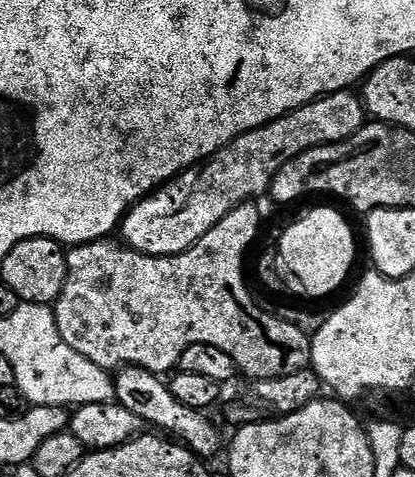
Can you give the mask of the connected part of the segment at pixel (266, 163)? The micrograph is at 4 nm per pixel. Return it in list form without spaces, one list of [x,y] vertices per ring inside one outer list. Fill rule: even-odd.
[[[342,89],[336,93],[325,93],[316,101],[297,107],[291,113],[286,113],[284,117],[270,121],[268,125],[243,133],[236,141],[230,141],[226,147],[207,158],[198,167],[184,172],[168,181],[158,191],[144,197],[139,204],[133,205],[123,218],[122,240],[130,249],[135,249],[139,253],[148,253],[154,257],[175,257],[186,249],[192,249],[206,233],[213,231],[213,227],[217,227],[217,223],[221,223],[221,219],[225,219],[225,215],[229,215],[229,211],[233,211],[238,205],[254,202],[259,199],[255,197],[261,196],[262,193],[264,196],[270,190],[271,181],[277,175],[277,171],[281,171],[285,163],[289,163],[305,151],[315,149],[318,145],[341,143],[357,135],[357,131],[363,128],[364,124],[363,98],[358,92]]]

